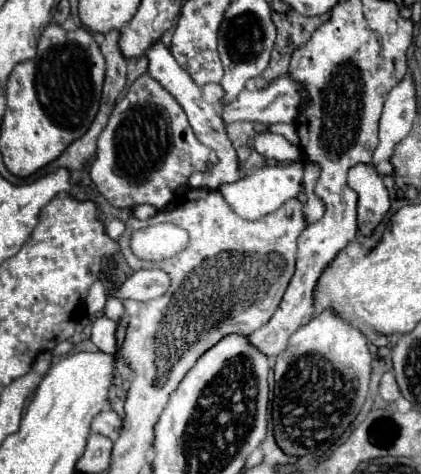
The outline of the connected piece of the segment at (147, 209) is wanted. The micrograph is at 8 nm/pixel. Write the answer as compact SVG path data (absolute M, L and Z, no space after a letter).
M138 205L138 207L134 207L134 209L132 209L132 215L134 215L136 219L142 219L142 221L146 221L146 219L154 217L156 213L158 213L158 209L156 209L156 207L152 207L152 205Z

